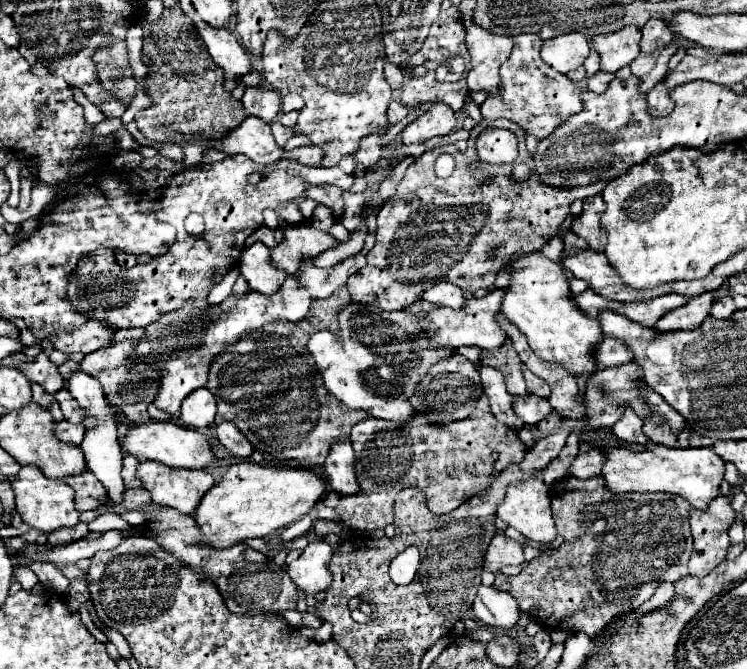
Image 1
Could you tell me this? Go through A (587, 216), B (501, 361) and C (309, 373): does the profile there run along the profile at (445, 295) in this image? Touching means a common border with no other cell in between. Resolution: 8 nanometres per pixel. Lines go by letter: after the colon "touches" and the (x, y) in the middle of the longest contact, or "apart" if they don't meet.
A: apart
B: apart
C: apart

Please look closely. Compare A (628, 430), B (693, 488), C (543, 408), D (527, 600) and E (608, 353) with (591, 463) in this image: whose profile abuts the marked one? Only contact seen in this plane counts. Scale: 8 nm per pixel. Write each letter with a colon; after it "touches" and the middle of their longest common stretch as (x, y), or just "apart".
A: apart
B: touches (604, 460)
C: apart
D: touches (581, 478)
E: apart

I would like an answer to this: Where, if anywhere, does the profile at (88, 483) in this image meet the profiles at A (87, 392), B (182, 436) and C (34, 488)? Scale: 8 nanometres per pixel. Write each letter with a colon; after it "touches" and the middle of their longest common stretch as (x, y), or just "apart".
A: touches (100, 482)
B: apart
C: touches (73, 494)

